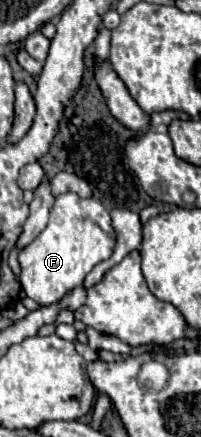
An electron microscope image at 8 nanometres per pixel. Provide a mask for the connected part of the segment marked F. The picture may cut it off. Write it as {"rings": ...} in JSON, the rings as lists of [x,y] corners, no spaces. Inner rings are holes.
{"rings":[[[66,192],[56,198],[54,208],[50,210],[50,222],[48,226],[28,244],[20,250],[18,262],[20,262],[20,284],[26,296],[36,300],[38,304],[54,304],[58,302],[66,292],[80,286],[84,282],[84,276],[102,260],[106,260],[112,254],[114,248],[114,228],[108,210],[96,200],[96,198],[80,198],[74,192]]]}

